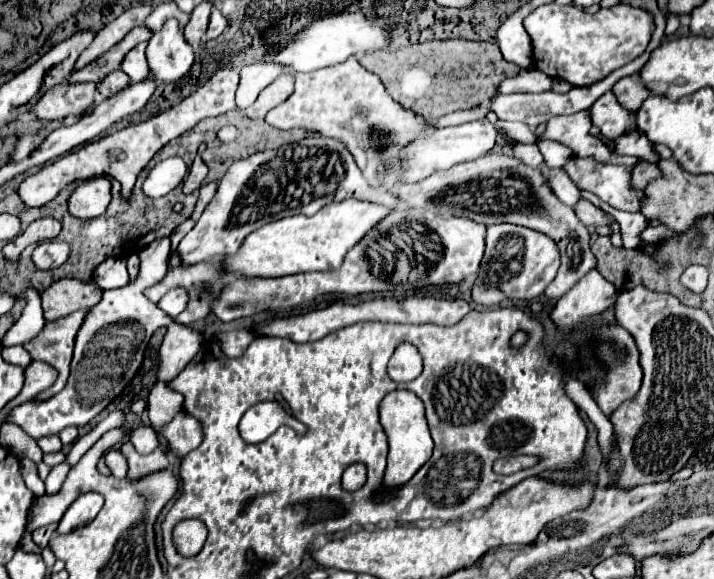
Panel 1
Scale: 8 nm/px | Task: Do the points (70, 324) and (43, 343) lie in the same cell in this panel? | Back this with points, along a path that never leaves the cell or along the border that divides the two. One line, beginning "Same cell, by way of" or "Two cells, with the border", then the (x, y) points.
Same cell, by way of (56, 334)

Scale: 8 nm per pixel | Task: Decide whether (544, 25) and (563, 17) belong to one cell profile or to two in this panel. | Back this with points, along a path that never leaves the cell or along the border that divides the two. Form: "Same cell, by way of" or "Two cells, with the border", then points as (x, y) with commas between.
Same cell, by way of (553, 23)

